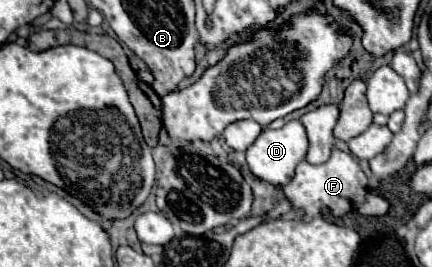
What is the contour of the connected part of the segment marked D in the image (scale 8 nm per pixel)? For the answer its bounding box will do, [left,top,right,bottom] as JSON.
[247,120,307,184]

